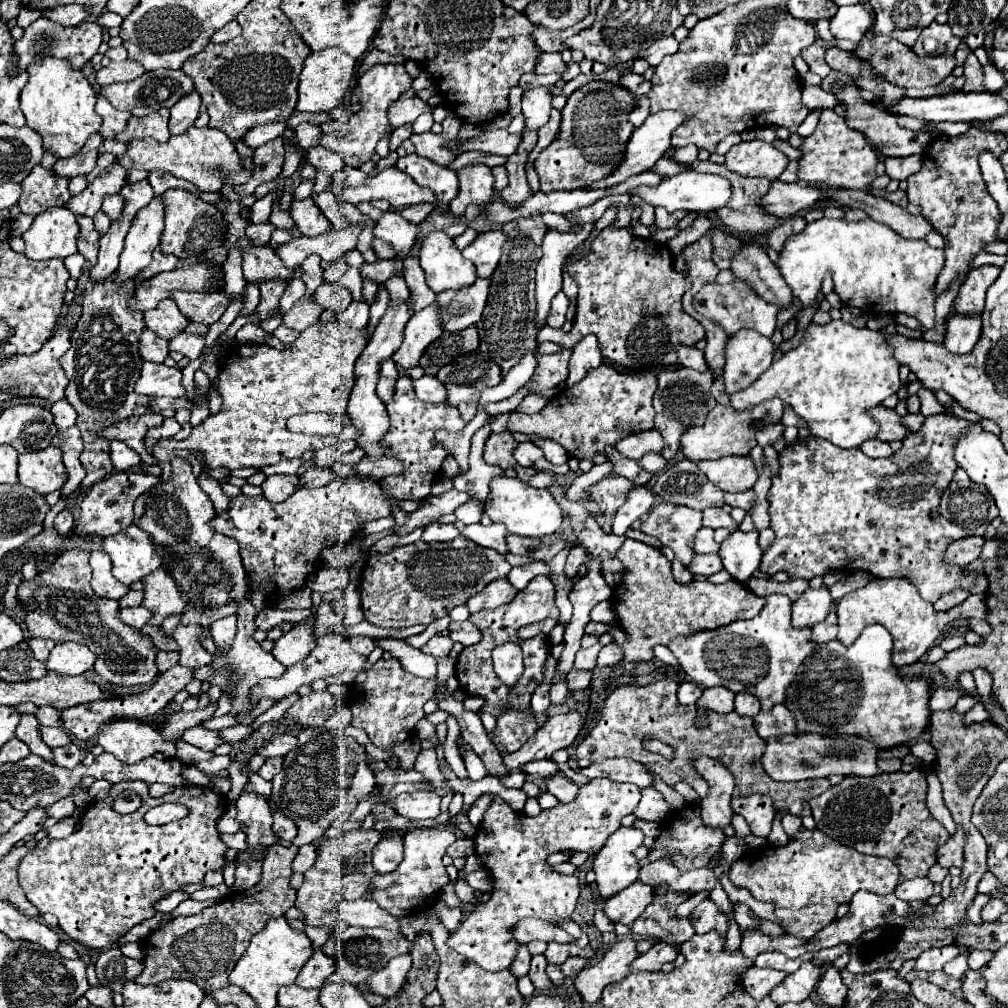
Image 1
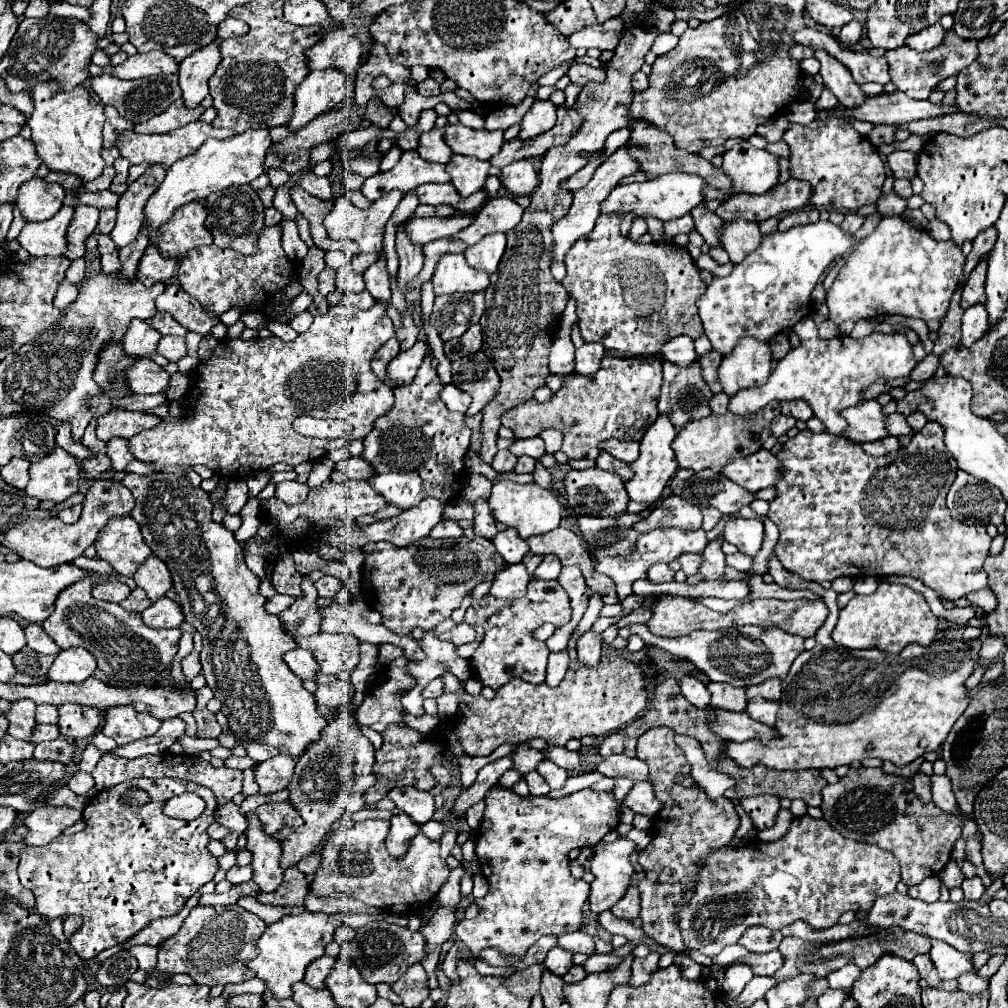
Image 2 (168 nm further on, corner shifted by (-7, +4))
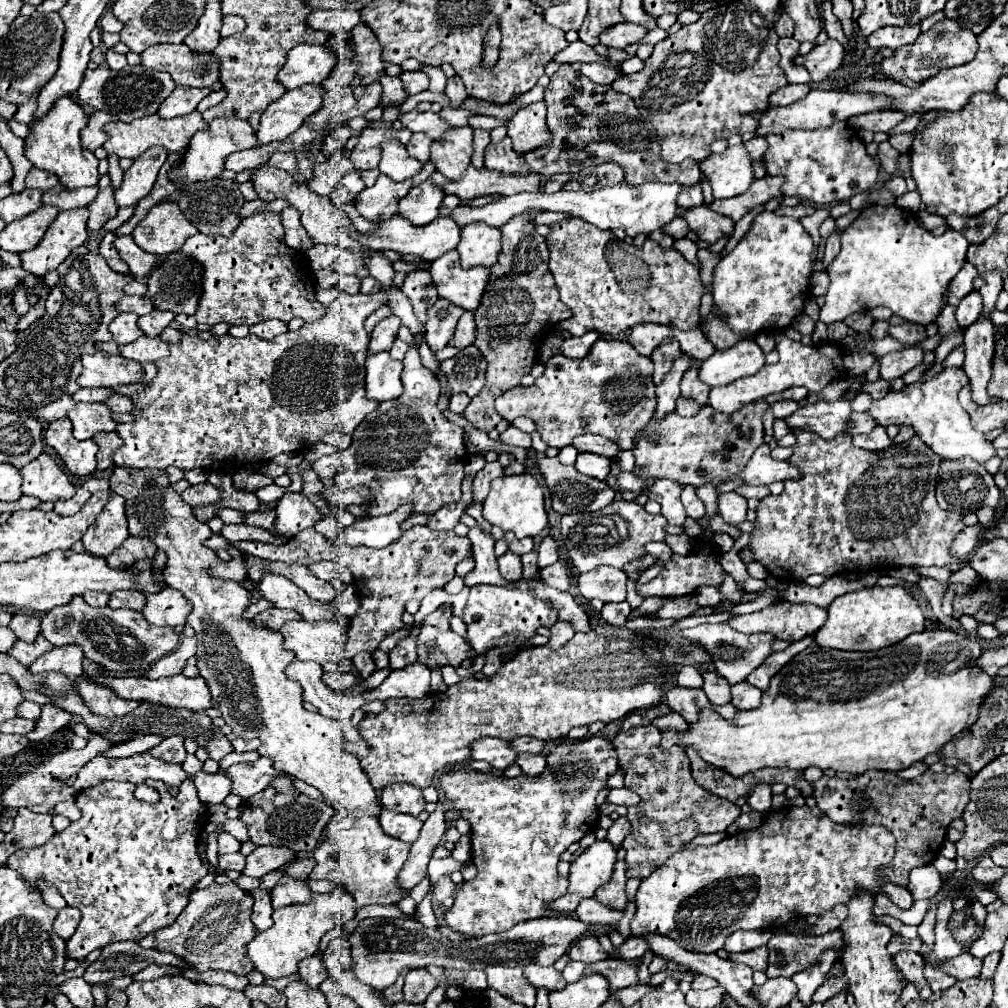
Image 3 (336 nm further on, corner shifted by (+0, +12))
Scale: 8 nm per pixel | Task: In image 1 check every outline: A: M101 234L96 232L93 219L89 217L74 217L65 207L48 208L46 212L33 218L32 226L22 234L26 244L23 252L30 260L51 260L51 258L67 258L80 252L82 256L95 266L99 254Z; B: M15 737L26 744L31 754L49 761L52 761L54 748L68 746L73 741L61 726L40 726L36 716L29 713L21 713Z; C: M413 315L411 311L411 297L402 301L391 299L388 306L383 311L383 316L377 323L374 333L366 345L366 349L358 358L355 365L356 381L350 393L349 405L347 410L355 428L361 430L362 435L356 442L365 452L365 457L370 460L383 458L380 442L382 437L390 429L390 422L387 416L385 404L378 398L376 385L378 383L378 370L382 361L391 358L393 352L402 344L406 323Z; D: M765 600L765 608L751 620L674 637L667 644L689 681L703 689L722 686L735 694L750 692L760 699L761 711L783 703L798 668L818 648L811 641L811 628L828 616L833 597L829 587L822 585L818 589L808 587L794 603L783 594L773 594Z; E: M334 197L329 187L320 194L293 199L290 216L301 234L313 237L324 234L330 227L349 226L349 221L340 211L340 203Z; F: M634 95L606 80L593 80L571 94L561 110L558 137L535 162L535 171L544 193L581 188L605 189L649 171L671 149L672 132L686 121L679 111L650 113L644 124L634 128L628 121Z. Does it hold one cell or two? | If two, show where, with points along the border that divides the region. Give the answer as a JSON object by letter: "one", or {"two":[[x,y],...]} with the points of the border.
{"A":{"two":[[77,217],[76,247],[78,251]]},"B":{"two":[[40,726],[38,734],[52,749]]},"C":"one","D":{"two":[[793,603],[790,607],[790,623],[794,627],[806,626],[810,629]]},"E":{"two":[[311,197],[321,212],[331,226]]},"F":{"two":[[634,128],[629,135],[622,158],[618,163],[605,176],[585,187]]}}

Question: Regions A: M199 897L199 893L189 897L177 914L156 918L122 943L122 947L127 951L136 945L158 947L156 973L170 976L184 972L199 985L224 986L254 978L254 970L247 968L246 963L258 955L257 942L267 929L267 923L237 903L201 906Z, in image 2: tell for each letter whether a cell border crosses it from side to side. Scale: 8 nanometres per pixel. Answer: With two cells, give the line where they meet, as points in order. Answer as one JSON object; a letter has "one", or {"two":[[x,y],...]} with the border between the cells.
{"A":{"two":[[197,905],[187,913],[178,930],[173,935],[167,937],[158,947]]}}

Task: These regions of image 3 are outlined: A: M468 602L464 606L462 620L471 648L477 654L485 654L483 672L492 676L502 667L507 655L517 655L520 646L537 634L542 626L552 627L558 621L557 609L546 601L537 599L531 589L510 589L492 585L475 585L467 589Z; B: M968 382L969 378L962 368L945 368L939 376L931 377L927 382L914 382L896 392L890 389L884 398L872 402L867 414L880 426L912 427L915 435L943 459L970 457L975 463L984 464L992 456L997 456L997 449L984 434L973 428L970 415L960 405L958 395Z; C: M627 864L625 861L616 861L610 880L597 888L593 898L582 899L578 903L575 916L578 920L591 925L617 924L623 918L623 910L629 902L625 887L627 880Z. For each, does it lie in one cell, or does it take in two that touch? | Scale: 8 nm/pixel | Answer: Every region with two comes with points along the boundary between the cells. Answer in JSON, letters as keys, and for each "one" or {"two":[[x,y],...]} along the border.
{"A":"one","B":"one","C":{"two":[[594,897],[608,907],[621,911]]}}

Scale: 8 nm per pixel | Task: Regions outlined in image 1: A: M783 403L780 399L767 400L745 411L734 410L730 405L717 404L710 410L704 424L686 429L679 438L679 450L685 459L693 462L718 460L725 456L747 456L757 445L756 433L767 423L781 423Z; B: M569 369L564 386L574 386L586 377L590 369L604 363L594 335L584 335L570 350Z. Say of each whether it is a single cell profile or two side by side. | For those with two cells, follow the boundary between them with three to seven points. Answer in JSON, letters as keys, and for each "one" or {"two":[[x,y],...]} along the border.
{"A":"one","B":"one"}

